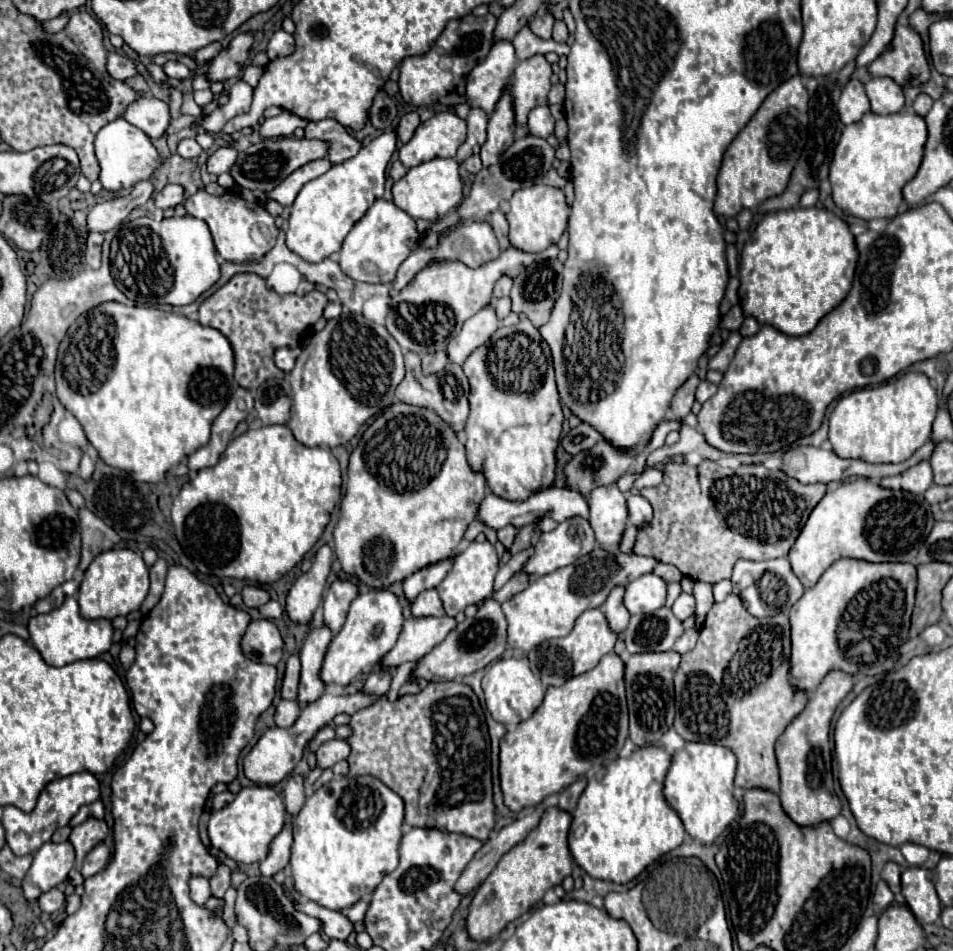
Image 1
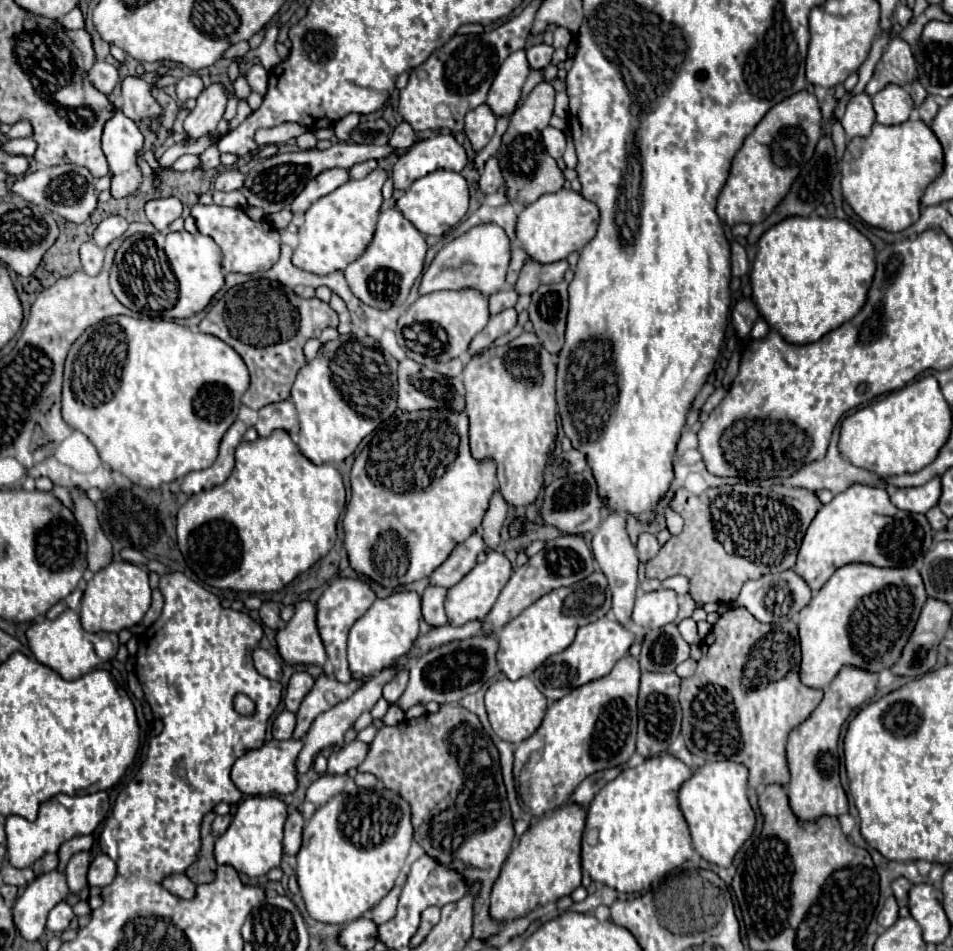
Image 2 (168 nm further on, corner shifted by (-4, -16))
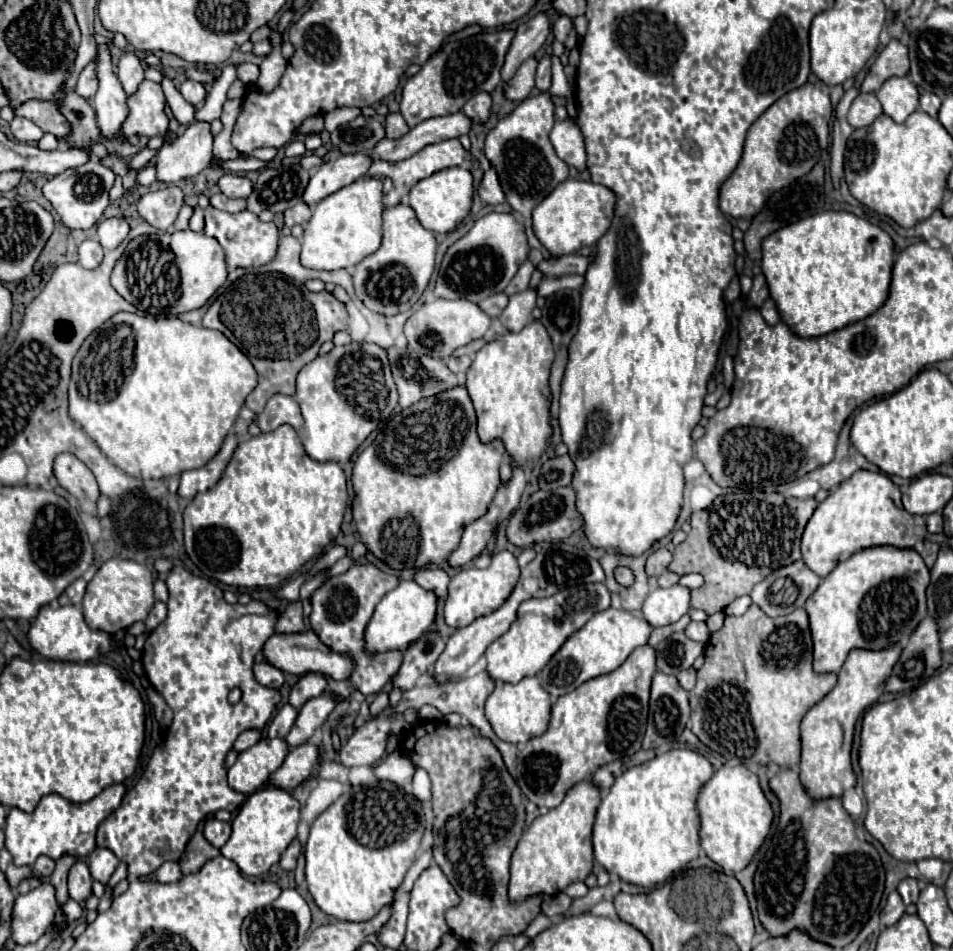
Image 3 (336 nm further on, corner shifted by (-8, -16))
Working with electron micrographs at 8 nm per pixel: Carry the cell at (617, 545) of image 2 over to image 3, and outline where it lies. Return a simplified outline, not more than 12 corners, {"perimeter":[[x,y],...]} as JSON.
{"perimeter":[[616,566],[616,582],[624,588],[634,584],[634,572],[628,566]]}

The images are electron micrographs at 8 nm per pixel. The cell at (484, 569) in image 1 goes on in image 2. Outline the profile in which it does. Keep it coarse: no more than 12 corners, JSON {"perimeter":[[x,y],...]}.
{"perimeter":[[490,550],[446,594],[448,622],[464,626],[492,610],[512,574]]}

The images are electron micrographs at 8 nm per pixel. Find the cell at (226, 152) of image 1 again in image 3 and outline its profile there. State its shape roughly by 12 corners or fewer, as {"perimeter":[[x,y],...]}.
{"perimeter":[[226,172],[218,180],[222,194],[248,198],[252,182]]}

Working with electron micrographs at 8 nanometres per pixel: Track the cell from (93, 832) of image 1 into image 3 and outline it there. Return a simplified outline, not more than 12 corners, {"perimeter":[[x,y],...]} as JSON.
{"perimeter":[[84,860],[68,874],[70,898],[78,904],[92,894],[92,876]]}

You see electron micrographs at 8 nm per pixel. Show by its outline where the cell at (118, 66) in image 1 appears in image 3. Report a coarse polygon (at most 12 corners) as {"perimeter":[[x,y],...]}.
{"perimeter":[[94,60],[80,72],[76,92],[94,98],[98,76]]}

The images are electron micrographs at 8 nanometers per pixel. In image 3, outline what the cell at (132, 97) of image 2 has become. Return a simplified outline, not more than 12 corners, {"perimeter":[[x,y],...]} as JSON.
{"perimeter":[[130,52],[118,62],[118,80],[132,96],[144,80],[144,64]]}

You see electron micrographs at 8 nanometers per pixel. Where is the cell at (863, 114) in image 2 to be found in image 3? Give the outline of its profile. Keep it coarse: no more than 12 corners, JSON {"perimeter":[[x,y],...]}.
{"perimeter":[[858,94],[848,112],[852,128],[866,128],[882,114],[876,94]]}

